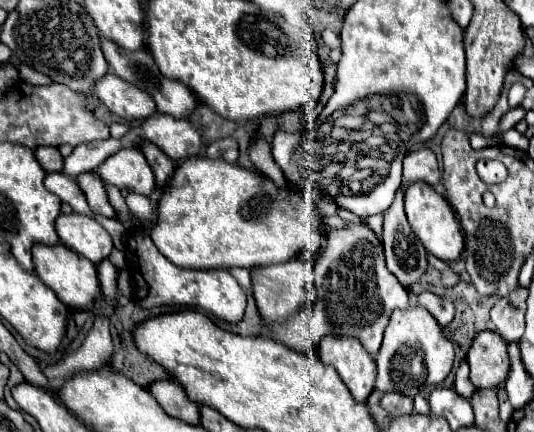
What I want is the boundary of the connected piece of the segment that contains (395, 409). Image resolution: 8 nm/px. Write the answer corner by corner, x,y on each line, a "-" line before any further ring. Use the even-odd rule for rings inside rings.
389,392
381,398
381,408
391,416
403,416
413,412
413,398
409,396
397,396
397,392

